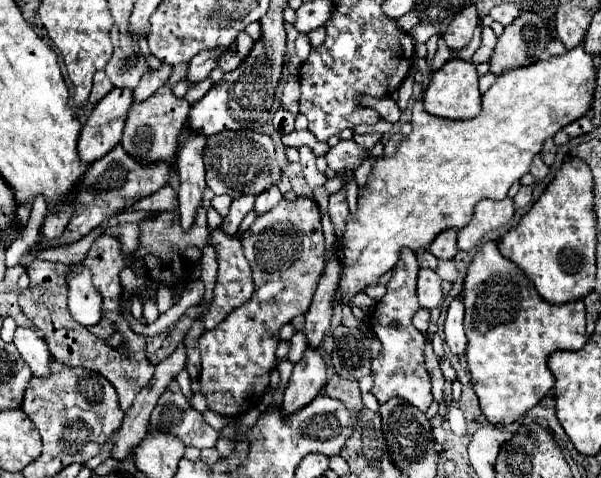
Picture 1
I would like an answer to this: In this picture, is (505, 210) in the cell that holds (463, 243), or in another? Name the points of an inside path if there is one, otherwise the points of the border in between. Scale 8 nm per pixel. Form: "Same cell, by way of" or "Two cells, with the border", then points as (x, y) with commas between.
Same cell, by way of (482, 225)

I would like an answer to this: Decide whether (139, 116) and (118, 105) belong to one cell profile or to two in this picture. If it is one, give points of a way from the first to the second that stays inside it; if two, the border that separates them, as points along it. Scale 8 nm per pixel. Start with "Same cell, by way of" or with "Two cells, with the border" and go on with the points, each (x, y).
Two cells, with the border (121, 143), (123, 132), (125, 129), (125, 124), (131, 106), (134, 104), (134, 101)

